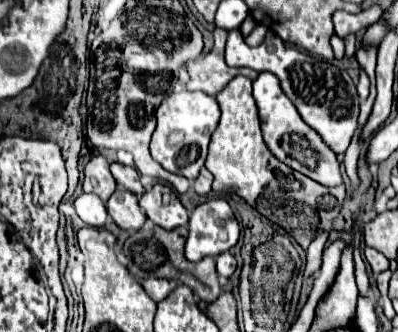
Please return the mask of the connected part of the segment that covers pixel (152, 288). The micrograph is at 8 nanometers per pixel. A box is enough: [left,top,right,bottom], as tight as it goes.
[143,278,177,302]

